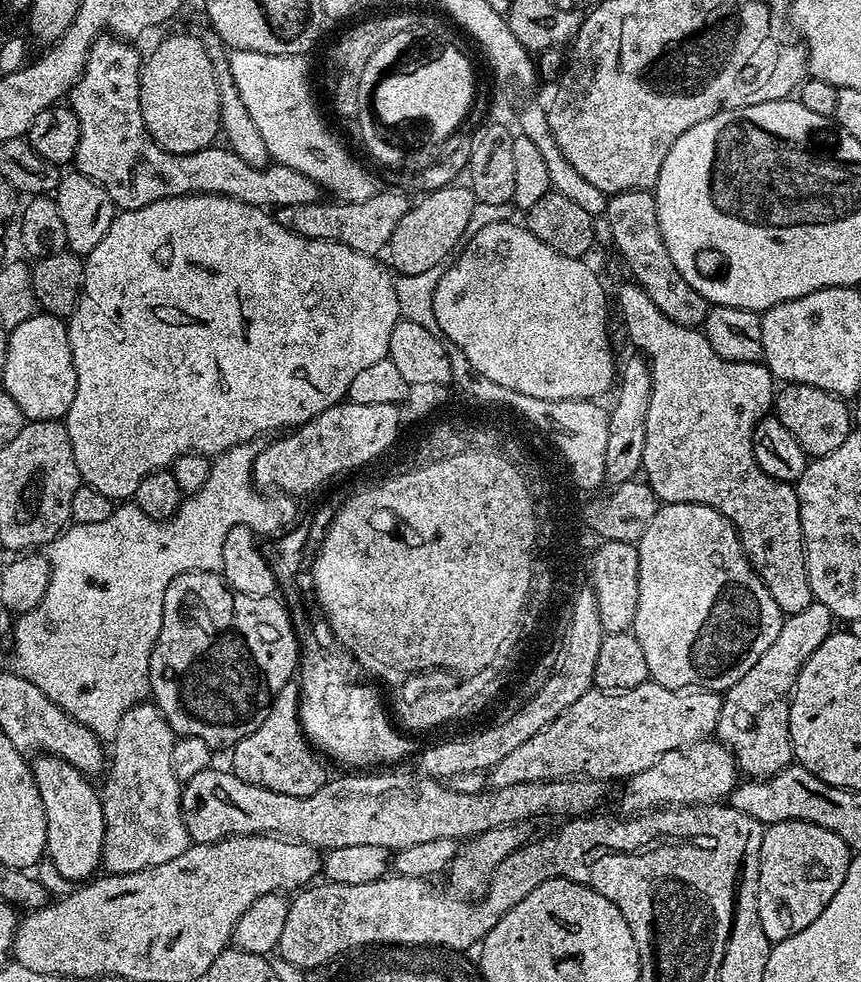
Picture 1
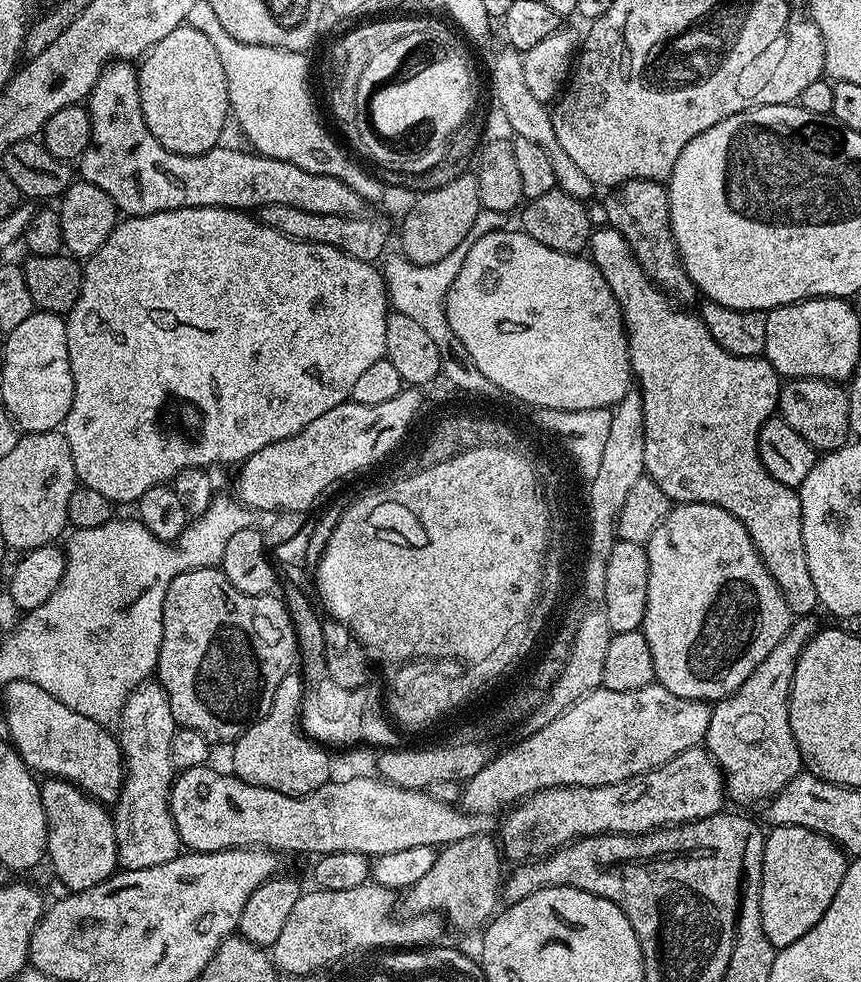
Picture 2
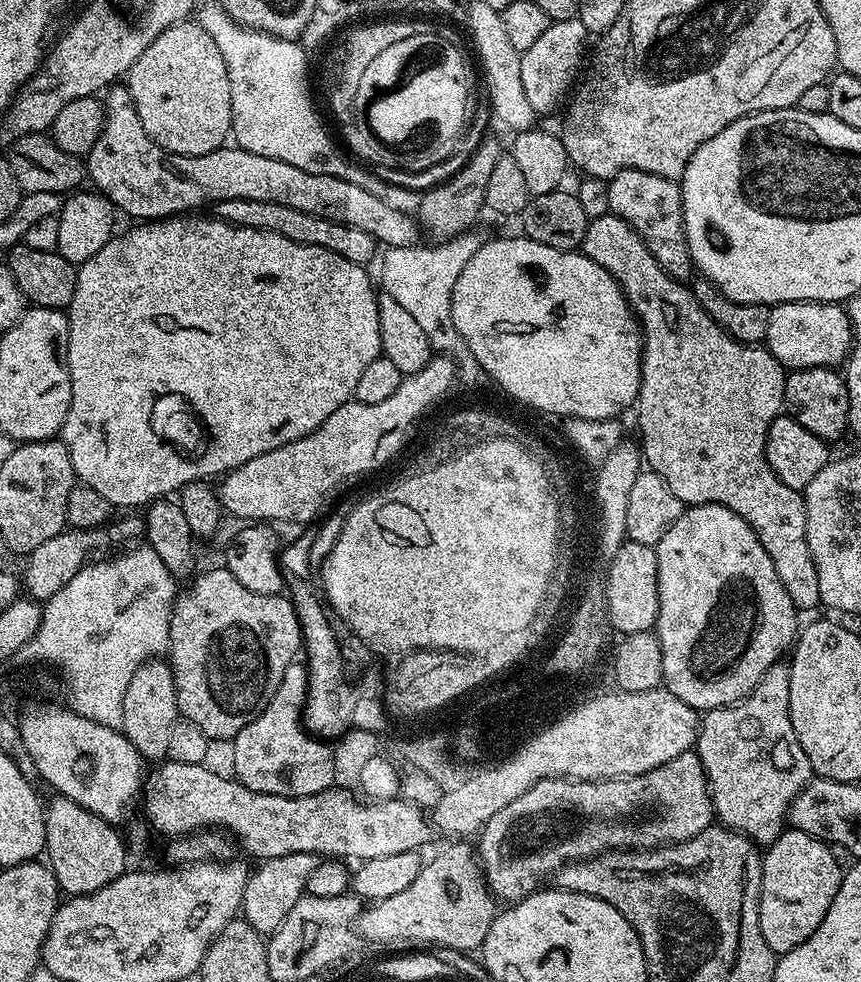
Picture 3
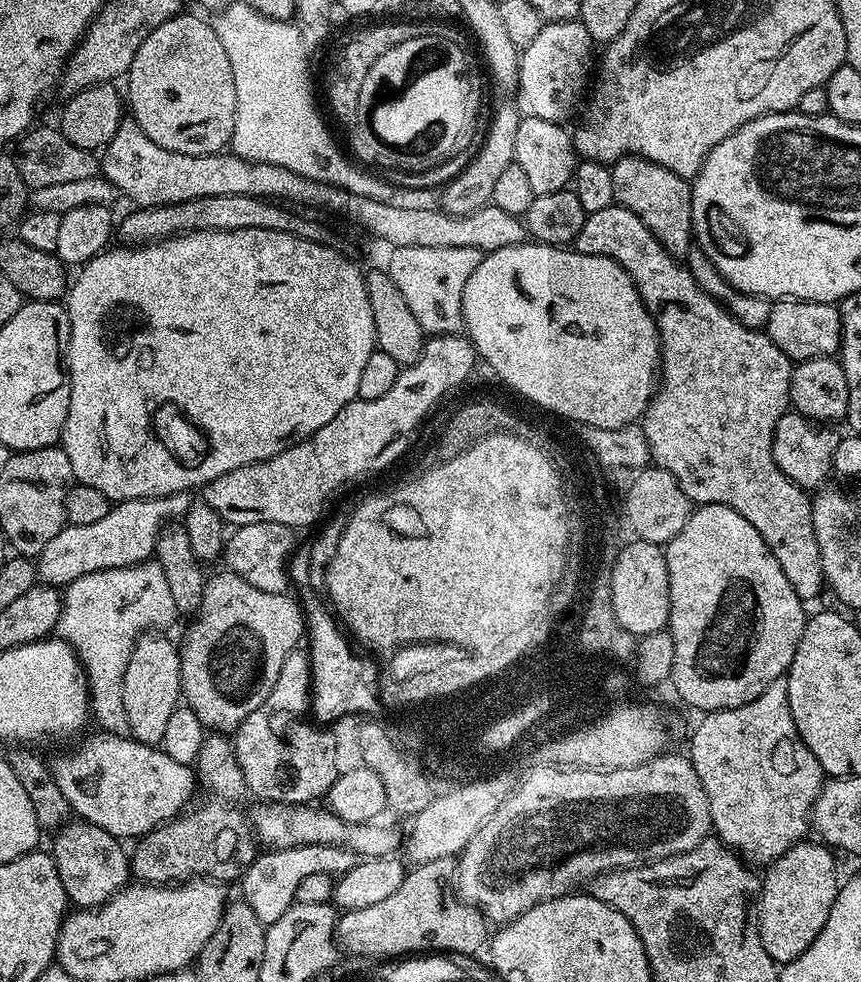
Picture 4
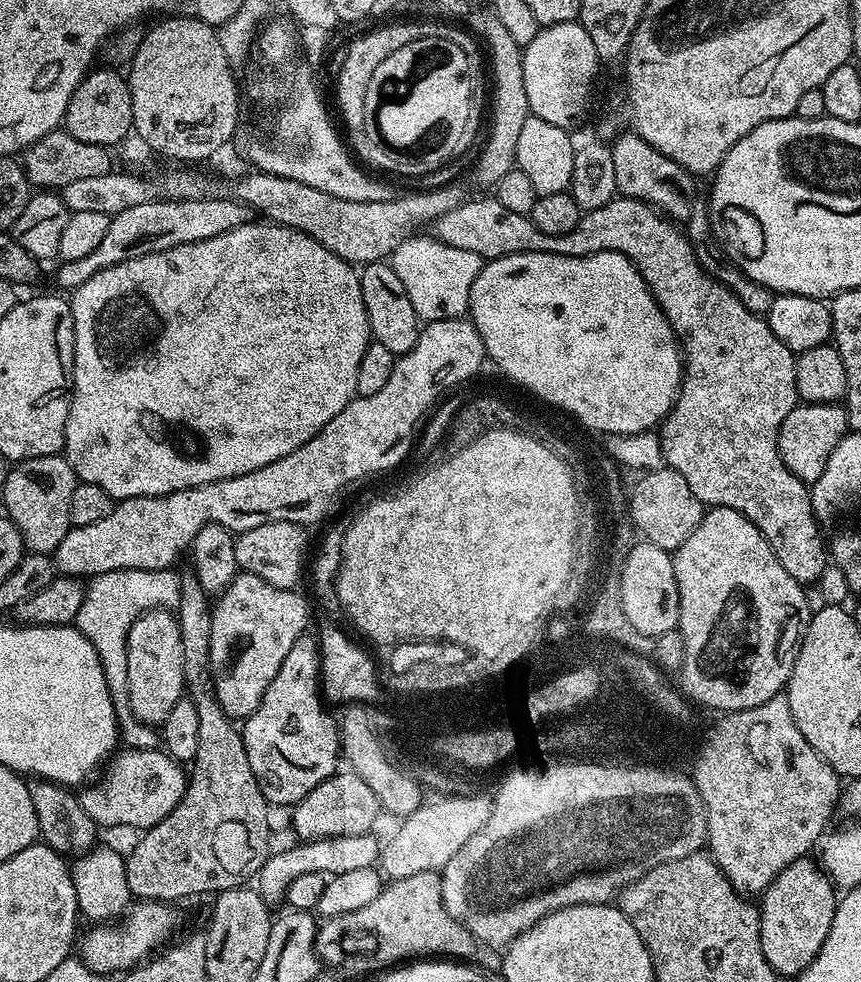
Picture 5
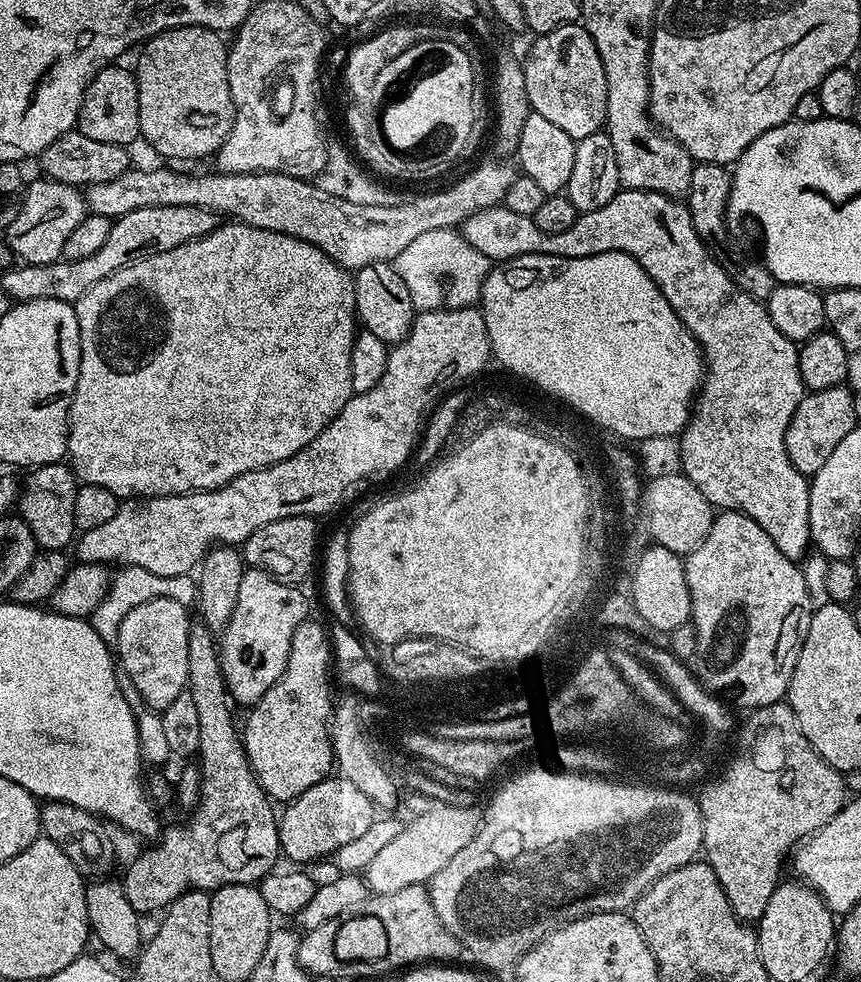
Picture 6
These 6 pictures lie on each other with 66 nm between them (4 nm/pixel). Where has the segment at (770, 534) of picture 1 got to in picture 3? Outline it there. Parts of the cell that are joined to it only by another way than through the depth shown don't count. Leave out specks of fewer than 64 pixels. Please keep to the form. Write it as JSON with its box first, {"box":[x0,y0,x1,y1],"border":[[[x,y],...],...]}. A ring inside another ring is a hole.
{"box":[579,214,821,610],"border":[[[607,214],[589,219],[588,229],[584,235],[583,242],[579,246],[579,251],[594,262],[598,262],[598,266],[605,268],[619,282],[620,289],[626,294],[628,304],[636,313],[636,318],[640,322],[640,330],[644,333],[644,349],[640,355],[640,395],[634,405],[634,412],[637,412],[636,420],[640,423],[641,441],[639,440],[639,443],[642,445],[642,456],[647,467],[651,471],[657,472],[666,482],[666,486],[670,486],[670,491],[674,493],[674,498],[678,498],[686,506],[693,504],[721,504],[730,510],[734,510],[734,514],[741,516],[755,530],[757,538],[760,539],[762,546],[766,550],[766,554],[770,554],[774,570],[778,574],[782,586],[786,586],[794,606],[798,610],[804,610],[804,608],[819,609],[821,602],[820,591],[818,590],[818,570],[814,566],[814,558],[810,554],[810,546],[806,542],[806,506],[804,505],[804,497],[801,493],[794,491],[794,489],[786,486],[778,479],[774,474],[774,470],[770,470],[770,462],[764,453],[764,443],[766,442],[766,434],[770,430],[770,422],[774,422],[774,418],[781,415],[782,409],[785,407],[784,377],[786,369],[784,365],[776,361],[774,354],[770,354],[767,347],[743,344],[741,340],[735,340],[725,328],[718,326],[718,322],[714,322],[714,318],[710,318],[710,314],[706,310],[702,310],[702,306],[695,294],[692,293],[691,287],[687,283],[670,278],[670,274],[666,274],[666,270],[662,270],[662,266],[658,266],[658,262],[654,262],[654,254],[650,254],[646,242],[642,242],[640,235],[622,218]]]}

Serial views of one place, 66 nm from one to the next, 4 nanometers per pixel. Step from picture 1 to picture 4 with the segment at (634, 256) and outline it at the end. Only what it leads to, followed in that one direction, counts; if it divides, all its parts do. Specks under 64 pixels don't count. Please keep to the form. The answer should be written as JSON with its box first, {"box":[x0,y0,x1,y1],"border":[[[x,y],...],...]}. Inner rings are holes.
{"box":[610,156,694,258],"border":[[[623,156],[610,169],[613,201],[638,214],[669,254],[677,258],[687,257],[688,249],[694,244],[691,183],[685,177],[674,174],[674,170],[666,170],[666,166],[658,166],[640,156]]]}

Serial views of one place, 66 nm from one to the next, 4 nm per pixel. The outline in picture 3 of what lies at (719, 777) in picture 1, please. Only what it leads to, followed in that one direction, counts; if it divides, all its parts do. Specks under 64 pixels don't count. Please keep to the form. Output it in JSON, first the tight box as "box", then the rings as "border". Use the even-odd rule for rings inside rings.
{"box":[478,750,714,902],"border":[[[689,750],[678,754],[670,762],[658,766],[641,776],[621,776],[618,780],[569,780],[567,778],[557,778],[554,780],[540,780],[522,798],[514,798],[510,806],[502,806],[494,818],[490,818],[484,823],[482,831],[479,833],[480,848],[478,844],[478,859],[484,874],[484,883],[488,885],[488,891],[492,893],[497,901],[515,902],[525,900],[531,892],[537,891],[541,887],[540,880],[555,877],[556,870],[563,868],[565,864],[572,863],[573,860],[589,860],[591,856],[600,856],[603,852],[614,852],[617,850],[647,850],[658,848],[665,844],[680,844],[684,840],[694,838],[702,834],[702,830],[713,827],[714,813],[712,811],[712,796],[708,793],[708,779],[704,773],[702,762],[697,758],[695,751]]]}

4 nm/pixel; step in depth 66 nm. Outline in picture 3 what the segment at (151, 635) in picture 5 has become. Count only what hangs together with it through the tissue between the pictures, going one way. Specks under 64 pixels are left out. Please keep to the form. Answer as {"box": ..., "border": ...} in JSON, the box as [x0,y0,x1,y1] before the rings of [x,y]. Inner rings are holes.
{"box":[122,658,177,761],"border":[[[160,658],[147,660],[134,670],[134,678],[130,678],[130,686],[126,686],[126,698],[122,698],[122,731],[125,738],[140,751],[145,761],[163,761],[170,746],[170,726],[174,726],[177,719],[172,668]]]}

